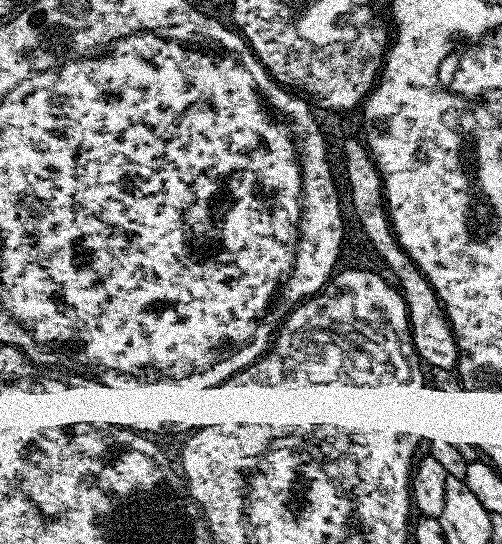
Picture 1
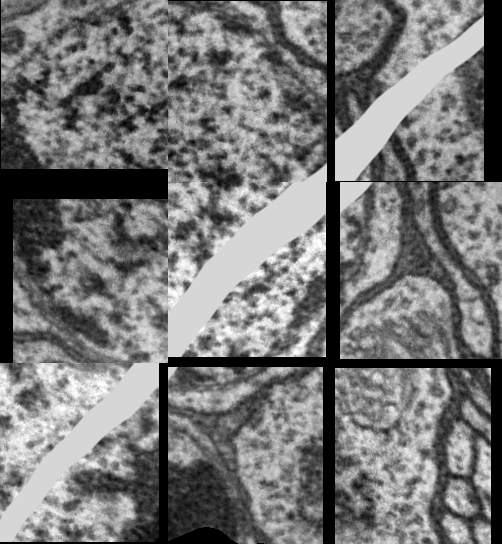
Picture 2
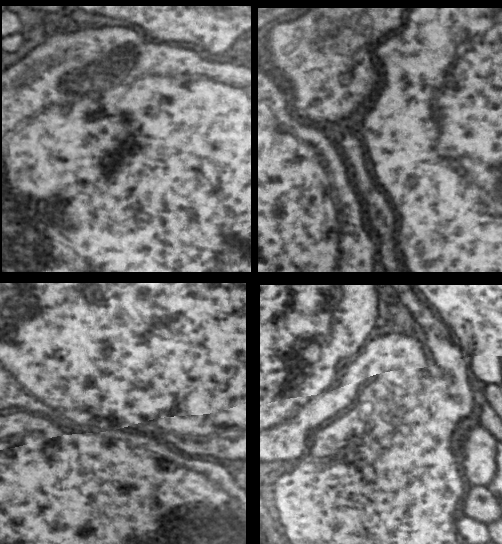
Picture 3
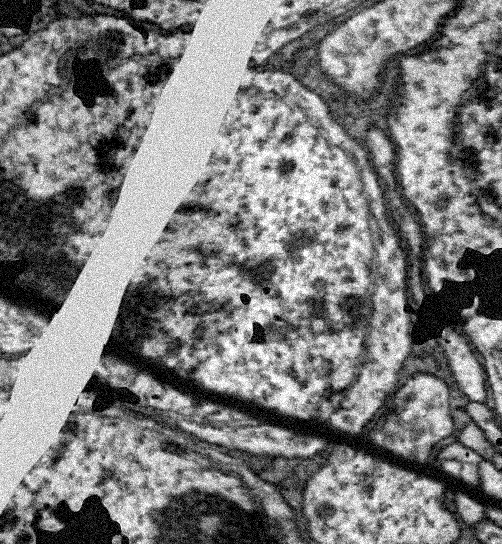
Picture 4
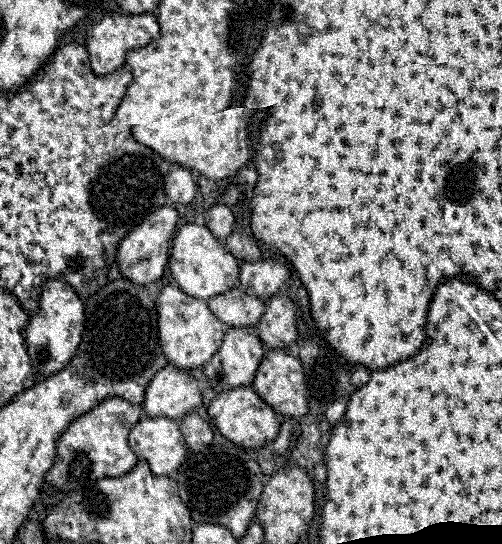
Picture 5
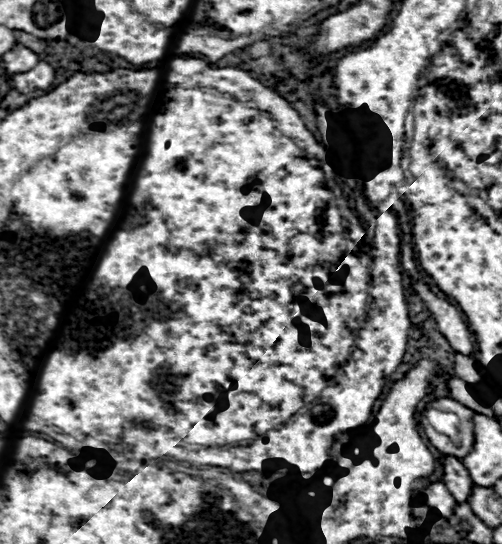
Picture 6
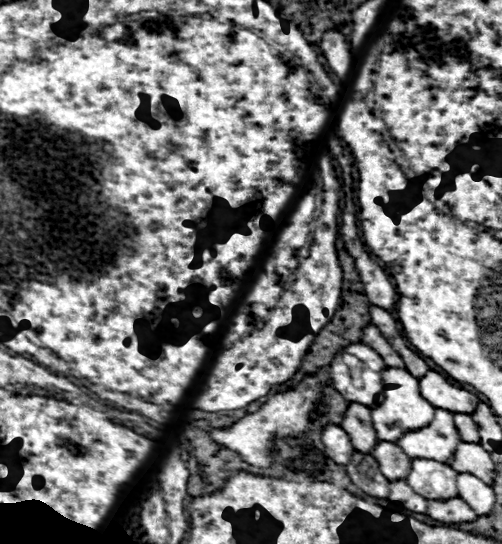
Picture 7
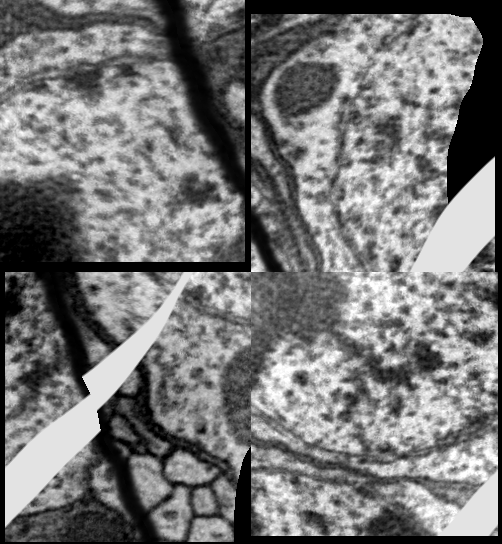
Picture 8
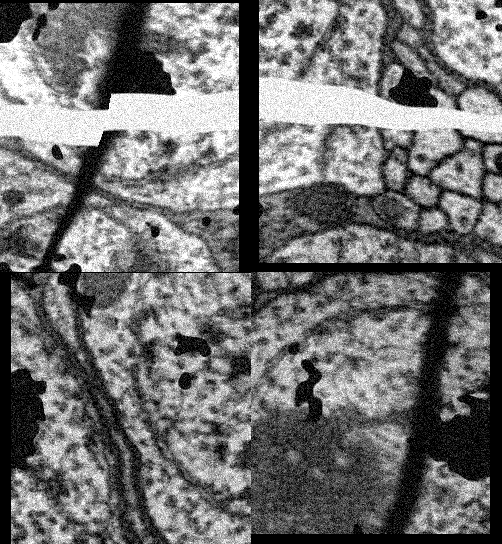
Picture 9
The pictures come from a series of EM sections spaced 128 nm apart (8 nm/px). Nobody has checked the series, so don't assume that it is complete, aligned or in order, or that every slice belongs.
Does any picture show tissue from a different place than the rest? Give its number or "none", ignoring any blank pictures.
5

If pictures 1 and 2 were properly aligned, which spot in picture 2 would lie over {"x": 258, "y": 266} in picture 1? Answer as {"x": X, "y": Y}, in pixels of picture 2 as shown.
{"x": 301, "y": 264}

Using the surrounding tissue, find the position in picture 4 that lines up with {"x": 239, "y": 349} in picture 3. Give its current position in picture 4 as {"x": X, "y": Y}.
{"x": 273, "y": 372}

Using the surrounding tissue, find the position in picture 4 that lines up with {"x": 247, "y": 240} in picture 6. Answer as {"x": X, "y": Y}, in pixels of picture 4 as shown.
{"x": 285, "y": 238}

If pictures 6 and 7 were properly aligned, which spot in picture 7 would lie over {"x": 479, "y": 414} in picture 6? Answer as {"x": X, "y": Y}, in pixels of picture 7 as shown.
{"x": 402, "y": 378}

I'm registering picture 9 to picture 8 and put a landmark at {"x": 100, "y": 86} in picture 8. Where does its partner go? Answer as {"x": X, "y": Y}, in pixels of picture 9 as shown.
{"x": 405, "y": 327}

